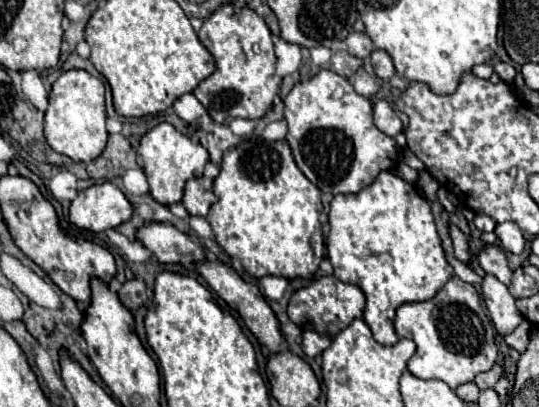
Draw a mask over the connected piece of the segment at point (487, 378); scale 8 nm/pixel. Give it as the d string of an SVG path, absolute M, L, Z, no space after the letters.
M494 364L490 370L480 372L480 374L474 378L474 384L476 384L480 390L484 390L484 388L494 388L494 384L500 380L500 376L502 376L502 368L500 368L498 364Z

